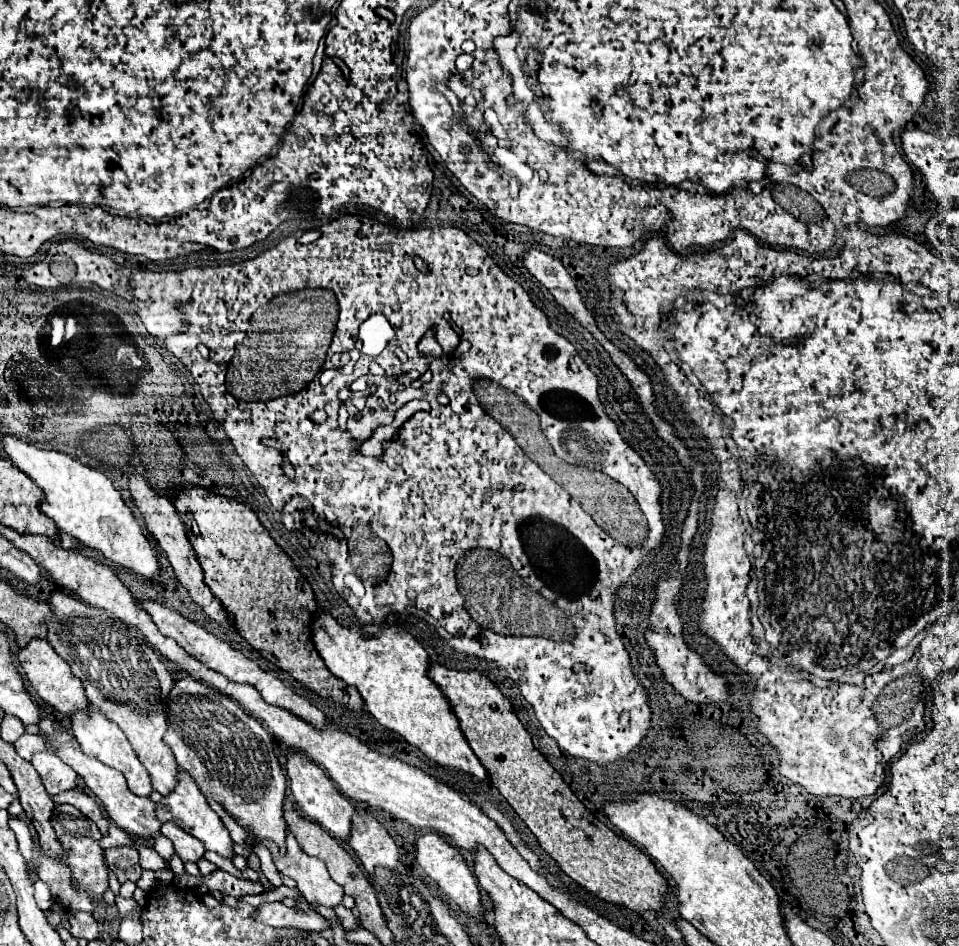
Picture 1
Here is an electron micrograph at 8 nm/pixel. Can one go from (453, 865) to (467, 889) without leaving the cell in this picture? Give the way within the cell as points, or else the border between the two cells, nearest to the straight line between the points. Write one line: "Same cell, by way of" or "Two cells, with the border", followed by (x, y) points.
Same cell, by way of (469, 886)

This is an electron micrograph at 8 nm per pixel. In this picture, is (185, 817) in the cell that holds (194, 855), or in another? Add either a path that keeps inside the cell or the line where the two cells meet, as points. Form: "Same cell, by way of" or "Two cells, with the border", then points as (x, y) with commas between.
Two cells, with the border (161, 823), (171, 821), (179, 825), (184, 831), (200, 839), (207, 850)

